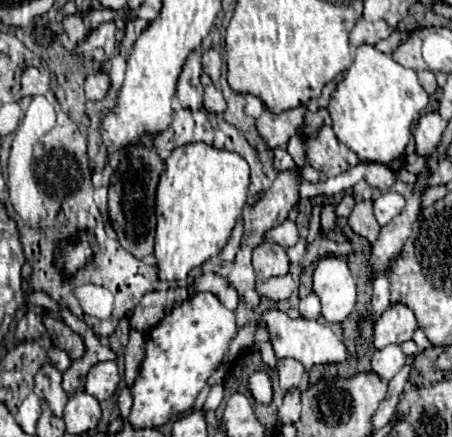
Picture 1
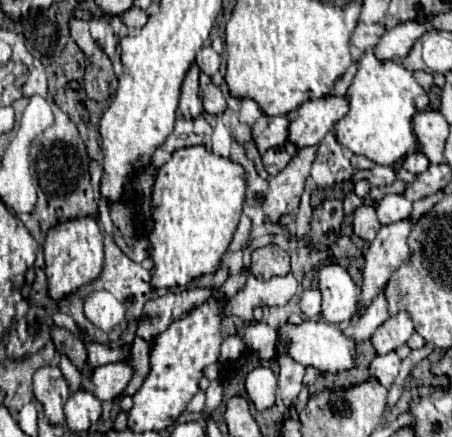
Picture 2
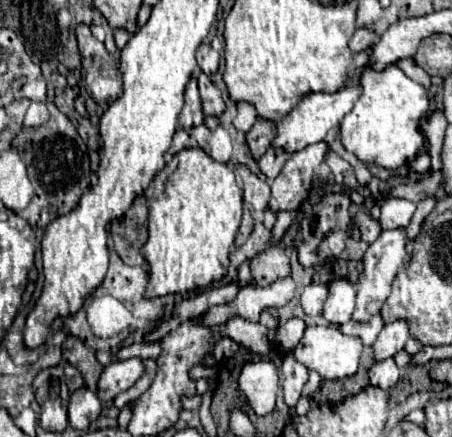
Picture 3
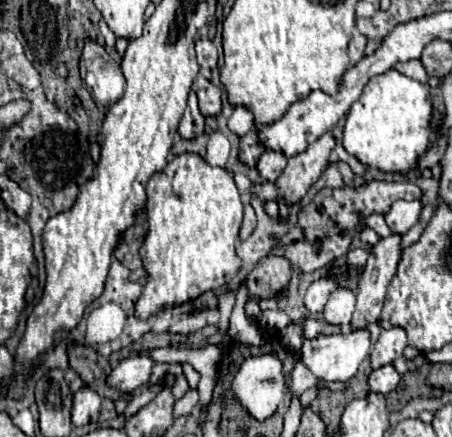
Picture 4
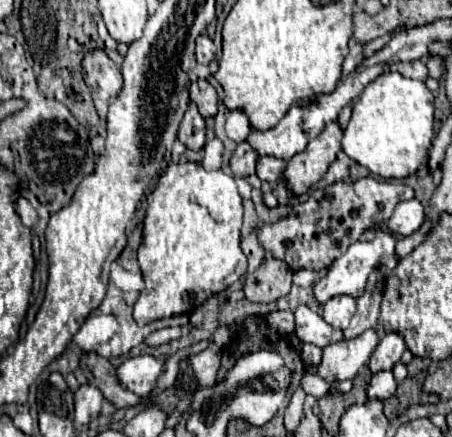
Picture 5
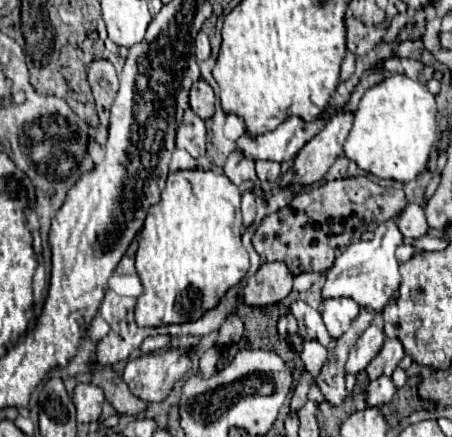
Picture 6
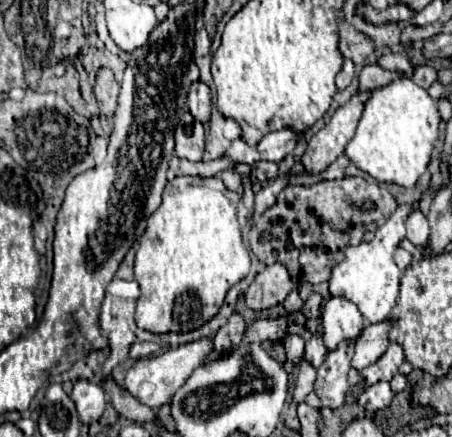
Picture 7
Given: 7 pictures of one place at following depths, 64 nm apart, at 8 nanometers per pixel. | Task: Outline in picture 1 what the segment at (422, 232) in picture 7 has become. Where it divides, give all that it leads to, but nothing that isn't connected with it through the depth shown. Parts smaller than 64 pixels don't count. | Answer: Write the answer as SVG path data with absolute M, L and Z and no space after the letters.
M386 192L374 200L374 216L380 226L386 226L392 218L396 218L404 210L406 198L398 192Z

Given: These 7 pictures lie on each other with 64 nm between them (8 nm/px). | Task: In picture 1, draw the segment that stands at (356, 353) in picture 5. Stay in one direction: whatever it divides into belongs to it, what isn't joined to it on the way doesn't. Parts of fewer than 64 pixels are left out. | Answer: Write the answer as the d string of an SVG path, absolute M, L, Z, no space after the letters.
M270 310L264 314L264 324L270 330L272 336L272 346L276 352L276 358L294 358L298 362L302 362L302 366L306 370L310 370L312 366L318 364L340 364L348 358L348 350L344 346L342 336L334 334L332 328L328 324L324 324L322 320L292 320L288 318L288 314L280 312L280 310Z

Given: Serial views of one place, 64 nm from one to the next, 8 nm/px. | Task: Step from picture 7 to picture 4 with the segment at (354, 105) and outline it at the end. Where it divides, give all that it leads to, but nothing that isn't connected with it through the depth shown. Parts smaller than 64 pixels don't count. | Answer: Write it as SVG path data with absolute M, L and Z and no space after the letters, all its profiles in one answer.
M326 132L304 152L288 158L288 166L284 168L280 180L276 180L278 194L286 200L286 204L298 202L308 192L308 188L320 178L320 174L330 164L330 154L334 146L334 136Z

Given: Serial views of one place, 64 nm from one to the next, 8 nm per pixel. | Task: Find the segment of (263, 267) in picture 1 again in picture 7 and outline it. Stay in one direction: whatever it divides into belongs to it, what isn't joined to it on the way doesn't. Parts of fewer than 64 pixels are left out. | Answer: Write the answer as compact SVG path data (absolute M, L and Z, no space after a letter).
M282 264L266 266L260 274L256 274L254 282L244 292L246 304L252 310L268 310L276 304L282 304L292 288L294 284L290 274Z

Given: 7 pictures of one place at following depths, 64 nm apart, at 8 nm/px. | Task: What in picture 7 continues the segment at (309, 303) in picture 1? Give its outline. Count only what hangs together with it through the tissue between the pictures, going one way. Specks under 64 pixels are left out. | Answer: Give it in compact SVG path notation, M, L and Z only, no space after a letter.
M400 204L392 212L392 216L386 220L386 224L376 230L376 238L372 242L362 242L360 246L350 246L346 250L346 260L332 270L330 294L342 296L342 298L354 302L368 324L388 320L390 312L396 304L398 286L400 286L400 270L394 264L392 254L406 234L404 226L406 226L408 212L412 212L412 208L418 208L418 204Z

